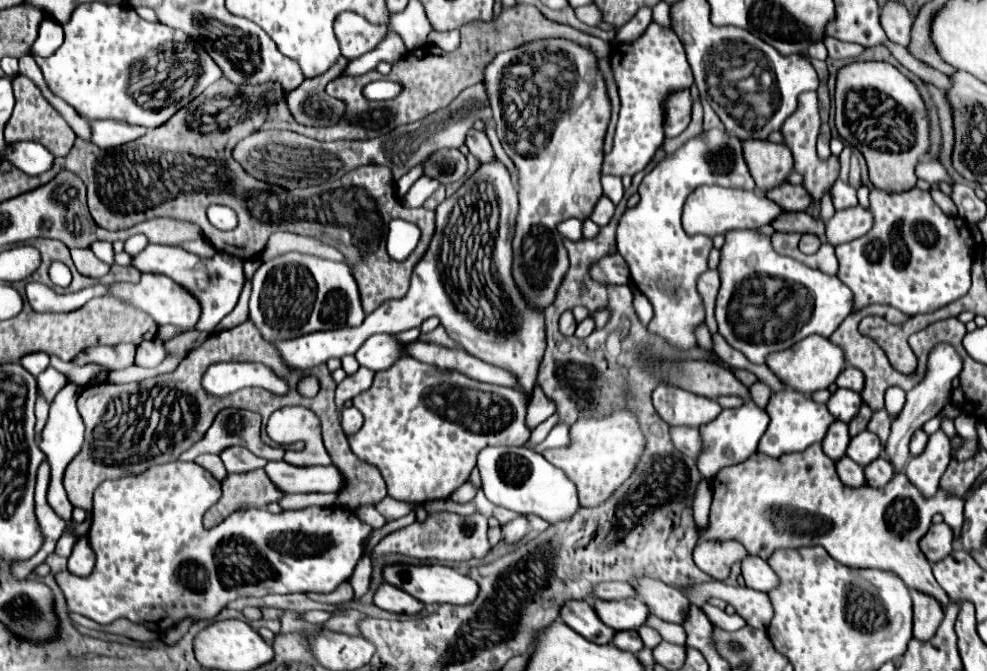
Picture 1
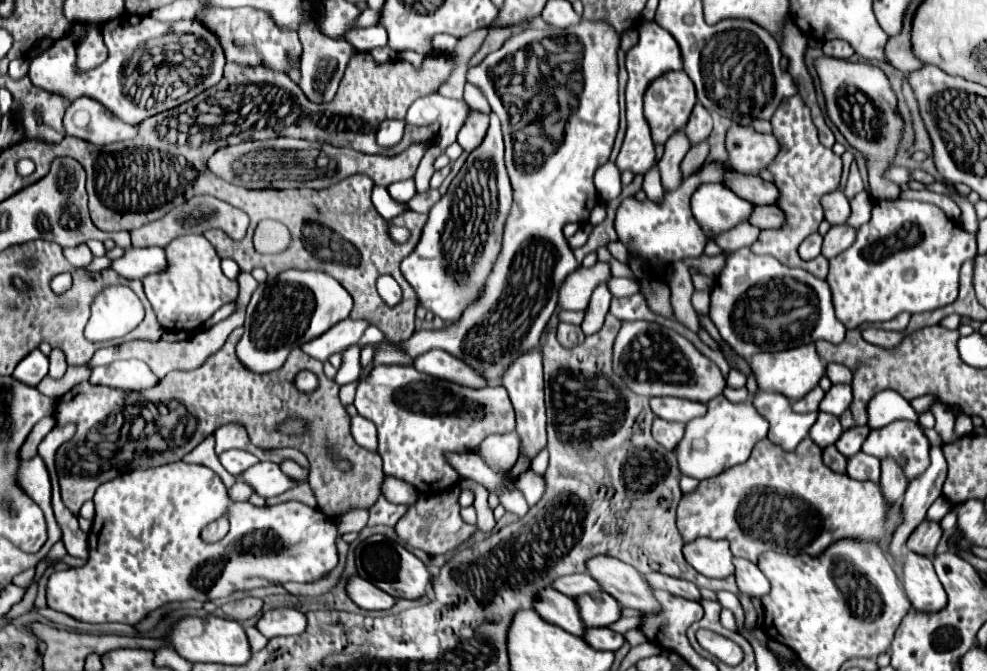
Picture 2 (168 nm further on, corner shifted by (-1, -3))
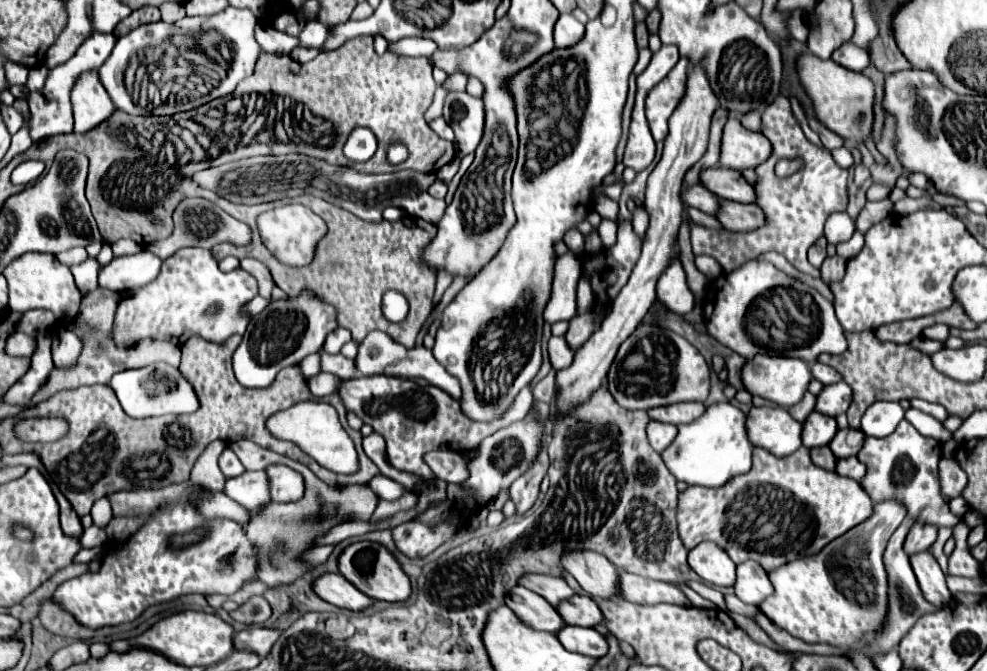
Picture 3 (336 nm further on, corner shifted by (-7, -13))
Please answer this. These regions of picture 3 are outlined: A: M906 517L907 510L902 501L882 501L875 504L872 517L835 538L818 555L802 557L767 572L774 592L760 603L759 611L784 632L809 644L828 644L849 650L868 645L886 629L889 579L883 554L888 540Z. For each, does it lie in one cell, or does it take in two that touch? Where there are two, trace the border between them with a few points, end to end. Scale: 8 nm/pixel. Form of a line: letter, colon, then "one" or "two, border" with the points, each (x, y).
A: one

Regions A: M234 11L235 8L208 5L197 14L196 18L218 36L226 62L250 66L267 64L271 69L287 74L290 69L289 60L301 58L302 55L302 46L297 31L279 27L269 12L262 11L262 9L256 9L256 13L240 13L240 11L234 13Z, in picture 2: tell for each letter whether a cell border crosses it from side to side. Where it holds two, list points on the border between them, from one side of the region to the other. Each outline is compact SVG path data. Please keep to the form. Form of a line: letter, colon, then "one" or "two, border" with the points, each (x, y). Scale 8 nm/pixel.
A: one

